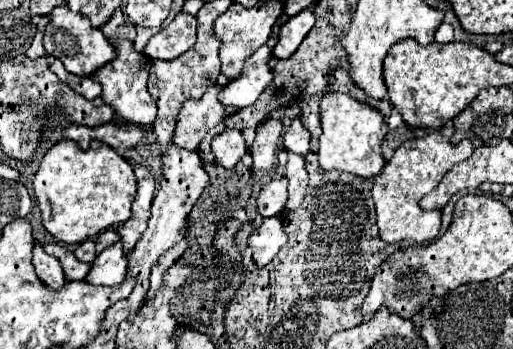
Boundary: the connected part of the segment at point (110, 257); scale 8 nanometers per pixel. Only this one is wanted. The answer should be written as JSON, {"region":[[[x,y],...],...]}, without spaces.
{"region":[[[120,242],[116,246],[110,246],[102,254],[96,256],[92,262],[92,268],[88,276],[84,278],[90,284],[96,286],[118,286],[126,278],[126,268],[128,268],[128,258],[122,252]]]}

